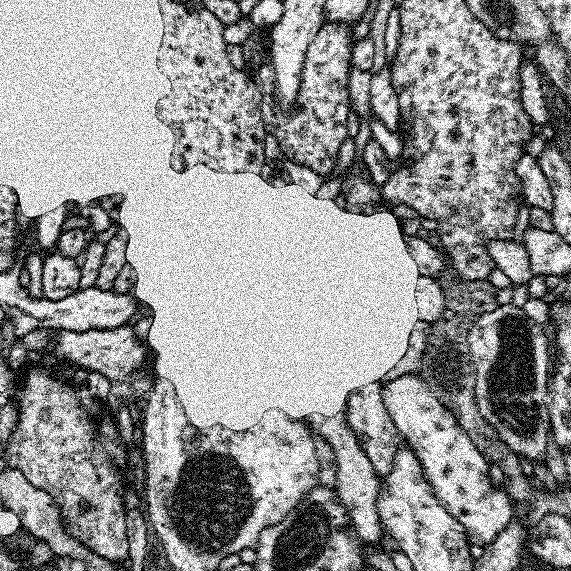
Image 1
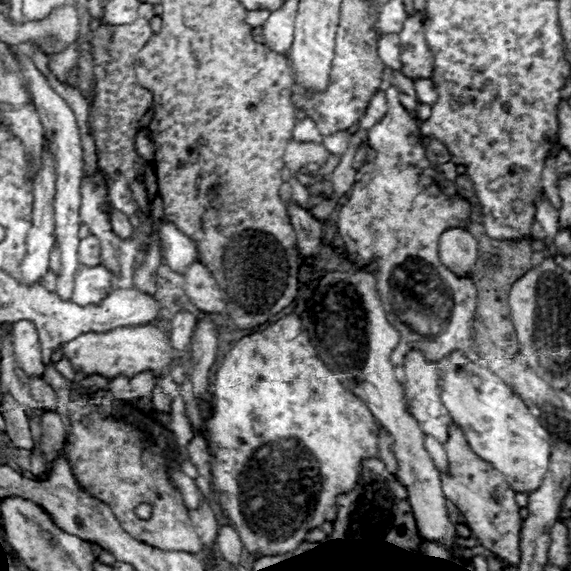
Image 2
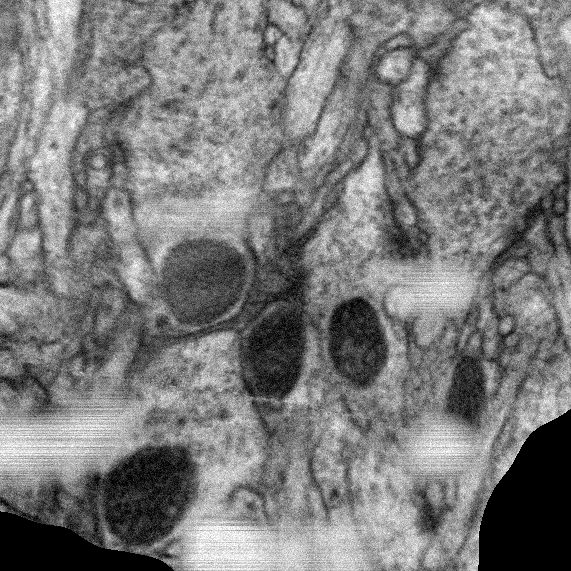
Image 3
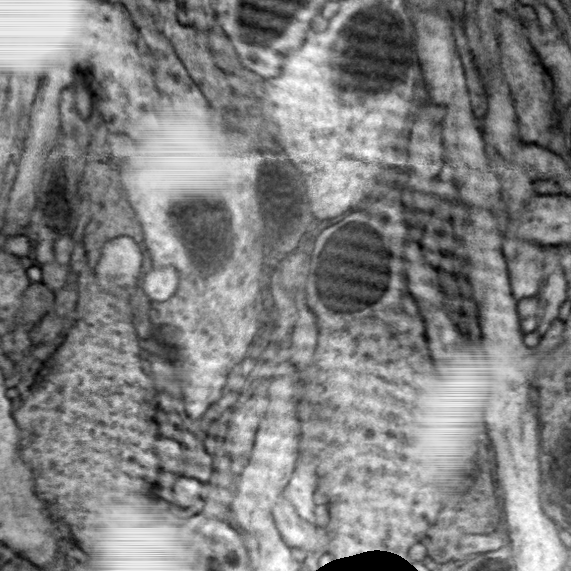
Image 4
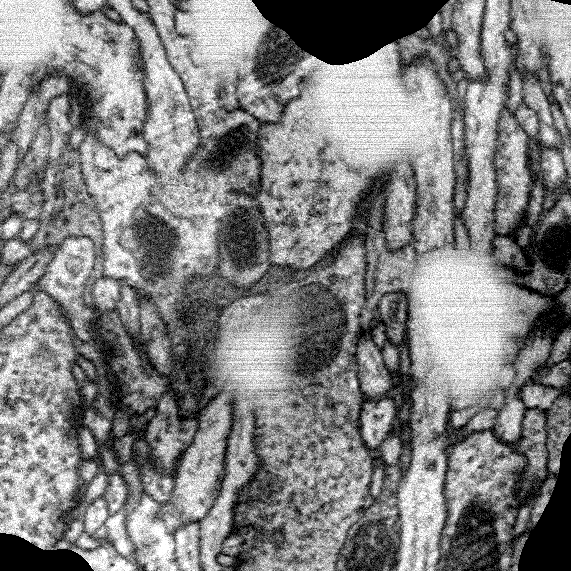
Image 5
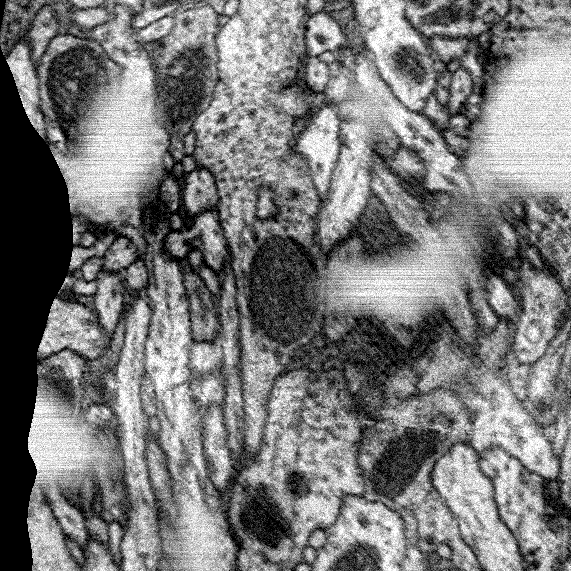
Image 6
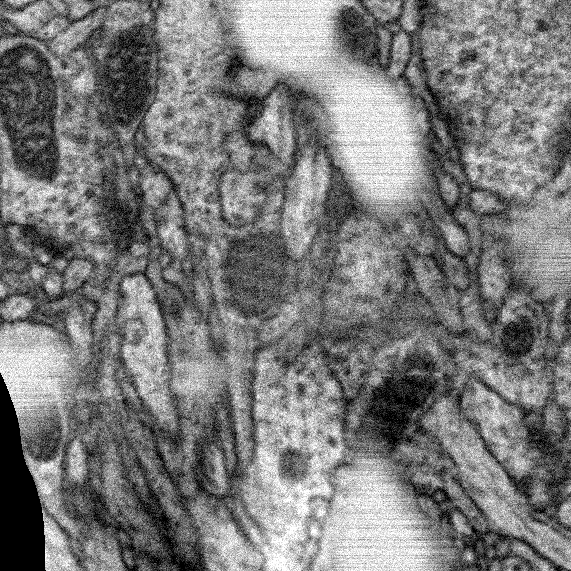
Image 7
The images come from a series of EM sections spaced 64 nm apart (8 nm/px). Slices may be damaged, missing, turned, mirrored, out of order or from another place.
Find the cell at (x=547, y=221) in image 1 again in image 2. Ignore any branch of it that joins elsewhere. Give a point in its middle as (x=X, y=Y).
(x=565, y=164)

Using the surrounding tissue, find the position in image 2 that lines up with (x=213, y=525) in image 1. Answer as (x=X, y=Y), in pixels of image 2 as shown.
(x=290, y=502)

